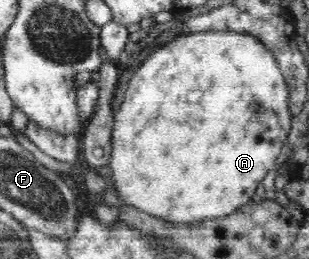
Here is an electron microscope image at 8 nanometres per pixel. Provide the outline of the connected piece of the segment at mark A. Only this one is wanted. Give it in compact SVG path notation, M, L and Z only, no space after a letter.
M238 32L226 33L226 37L222 37L222 33L206 33L206 37L186 37L186 41L166 43L166 49L162 49L162 53L151 54L128 81L126 95L114 115L112 161L108 165L112 169L120 197L128 205L144 213L178 224L226 217L235 209L253 203L252 196L256 187L260 185L268 171L275 169L275 160L284 147L292 117L293 113L289 109L289 90L286 81L283 81L282 70L278 68L274 56L266 51L262 43L258 43L258 40L250 35Z

